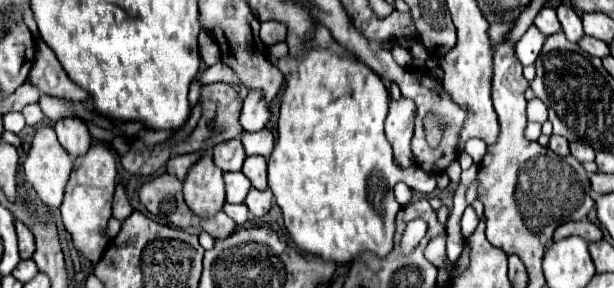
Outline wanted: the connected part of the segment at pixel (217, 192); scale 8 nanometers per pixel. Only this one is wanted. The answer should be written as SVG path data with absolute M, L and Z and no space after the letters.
M203 154L201 160L189 170L183 182L183 194L187 206L197 218L215 216L225 204L225 182L223 172L215 166L209 154Z

